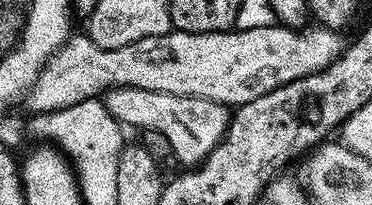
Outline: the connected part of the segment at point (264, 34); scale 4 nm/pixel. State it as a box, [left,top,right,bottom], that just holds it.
[26,23,342,114]

